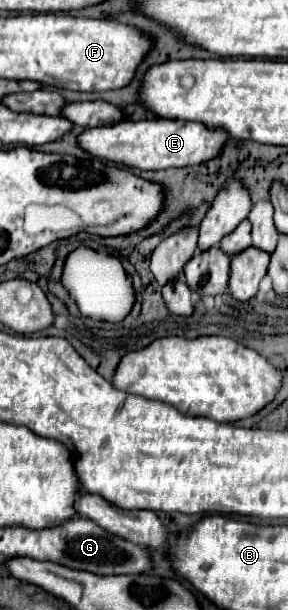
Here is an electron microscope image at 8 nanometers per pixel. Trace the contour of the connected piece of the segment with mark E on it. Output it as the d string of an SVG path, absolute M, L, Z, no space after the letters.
M145 119L145 121L121 121L111 127L87 129L79 135L79 145L95 157L123 163L141 171L157 171L169 167L201 165L223 151L231 137L223 129L209 131L203 123L187 123L179 119Z

